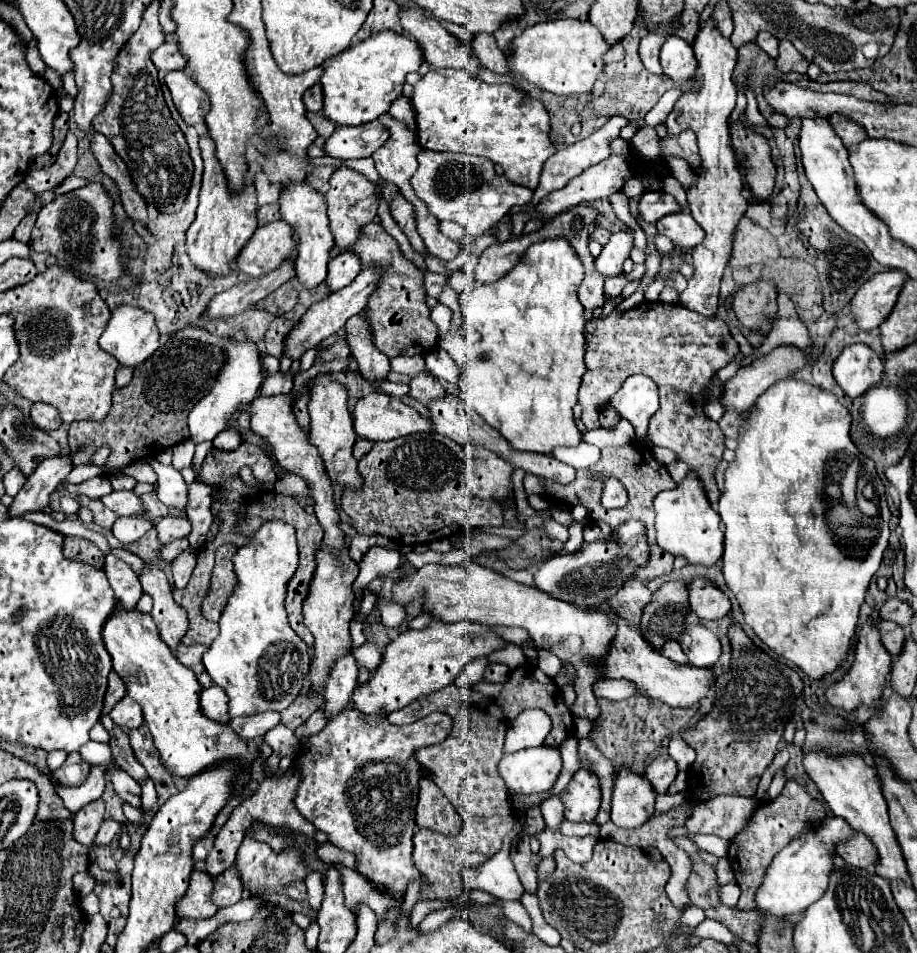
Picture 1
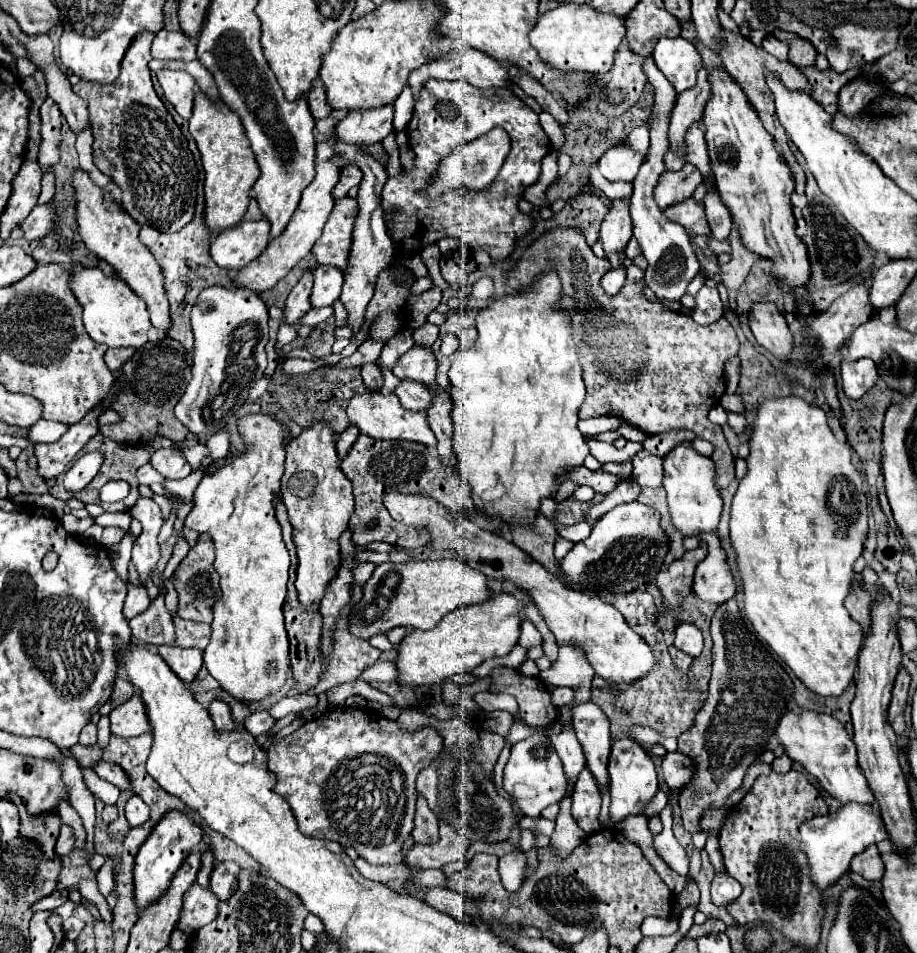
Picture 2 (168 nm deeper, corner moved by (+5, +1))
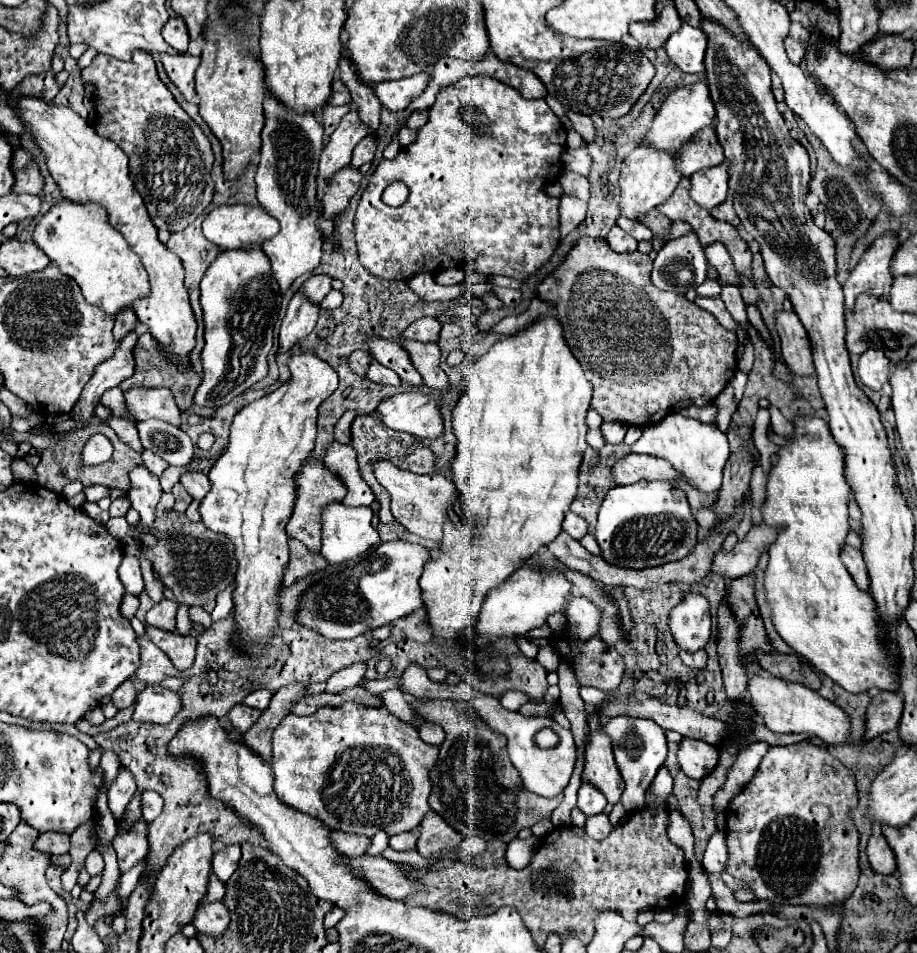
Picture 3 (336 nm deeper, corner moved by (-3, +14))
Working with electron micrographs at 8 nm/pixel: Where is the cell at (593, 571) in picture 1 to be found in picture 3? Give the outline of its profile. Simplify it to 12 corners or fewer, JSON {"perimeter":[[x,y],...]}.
{"perimeter":[[640,480],[608,490],[594,536],[606,562],[688,556],[698,524],[684,490]]}

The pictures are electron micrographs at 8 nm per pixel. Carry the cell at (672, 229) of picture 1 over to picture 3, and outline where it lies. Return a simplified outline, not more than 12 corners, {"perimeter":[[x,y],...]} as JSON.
{"perimeter":[[728,164],[694,172],[690,196],[712,210],[728,194]]}

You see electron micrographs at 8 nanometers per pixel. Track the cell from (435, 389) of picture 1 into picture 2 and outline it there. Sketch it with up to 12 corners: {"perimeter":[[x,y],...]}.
{"perimeter":[[414,345],[394,367],[398,379],[436,385],[436,359]]}

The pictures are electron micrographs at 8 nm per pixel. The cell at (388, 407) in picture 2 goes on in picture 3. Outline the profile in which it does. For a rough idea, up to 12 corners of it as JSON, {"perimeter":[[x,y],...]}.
{"perimeter":[[408,392],[380,402],[382,422],[416,438],[438,438],[436,398]]}

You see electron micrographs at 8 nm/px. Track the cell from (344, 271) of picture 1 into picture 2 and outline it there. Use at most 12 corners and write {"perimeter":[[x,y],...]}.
{"perimeter":[[332,265],[314,271],[310,301],[332,307],[340,297],[344,273]]}

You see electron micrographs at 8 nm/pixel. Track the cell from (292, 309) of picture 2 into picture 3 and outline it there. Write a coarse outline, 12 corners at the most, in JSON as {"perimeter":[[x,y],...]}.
{"perimeter":[[300,292],[280,326],[278,352],[312,332],[320,306]]}

